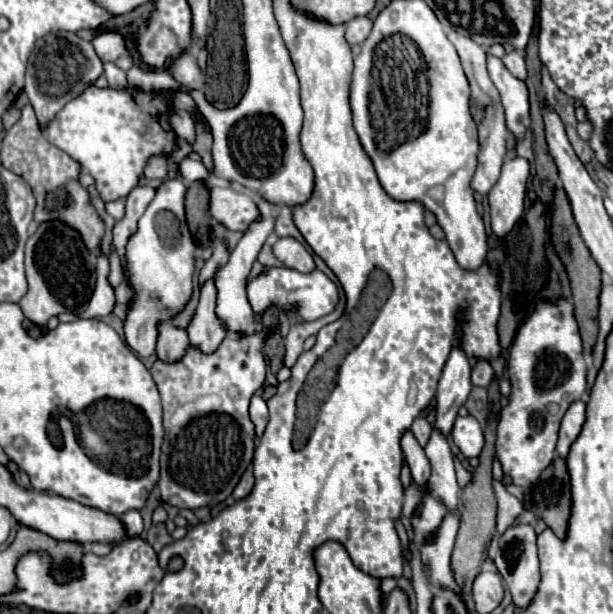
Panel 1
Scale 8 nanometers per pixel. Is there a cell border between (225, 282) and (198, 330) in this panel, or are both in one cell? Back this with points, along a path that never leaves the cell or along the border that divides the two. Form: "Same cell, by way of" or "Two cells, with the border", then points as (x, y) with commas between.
Two cells, with the border (213, 279), (217, 292), (216, 316), (224, 324), (227, 335)

